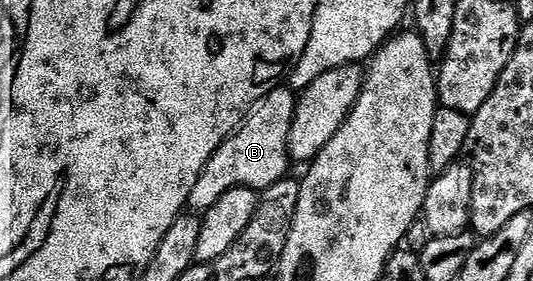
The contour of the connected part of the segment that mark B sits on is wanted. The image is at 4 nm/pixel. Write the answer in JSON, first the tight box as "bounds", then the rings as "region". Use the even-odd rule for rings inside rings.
{"bounds":[187,88,297,212],"region":[[[272,88],[257,105],[251,107],[251,113],[244,118],[243,125],[212,154],[203,171],[191,183],[191,194],[187,197],[190,209],[206,212],[235,186],[247,186],[256,192],[268,190],[288,173],[287,137],[297,98],[290,89],[279,89]]]}

